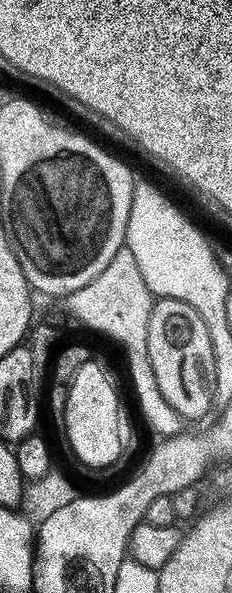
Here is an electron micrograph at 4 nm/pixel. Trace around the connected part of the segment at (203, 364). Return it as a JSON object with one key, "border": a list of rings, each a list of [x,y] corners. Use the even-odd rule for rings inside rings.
{"border":[[[159,298],[151,306],[148,317],[148,361],[152,361],[152,373],[156,377],[156,385],[160,385],[160,393],[164,393],[164,401],[168,401],[168,405],[172,405],[183,420],[198,419],[209,413],[210,406],[215,406],[216,357],[212,353],[212,337],[208,337],[208,325],[192,305],[182,300]]]}

